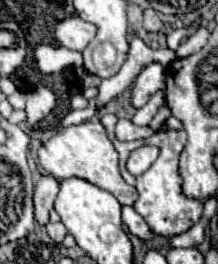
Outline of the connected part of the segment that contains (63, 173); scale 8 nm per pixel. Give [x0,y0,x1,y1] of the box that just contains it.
[38,122,138,206]

